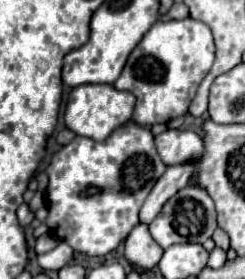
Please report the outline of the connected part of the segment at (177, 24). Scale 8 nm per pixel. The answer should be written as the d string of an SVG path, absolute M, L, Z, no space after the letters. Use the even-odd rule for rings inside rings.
M185 17L181 21L157 21L139 45L131 51L123 73L113 83L117 89L129 91L137 97L133 121L139 125L169 123L187 113L201 79L209 73L215 57L211 29L197 19Z

